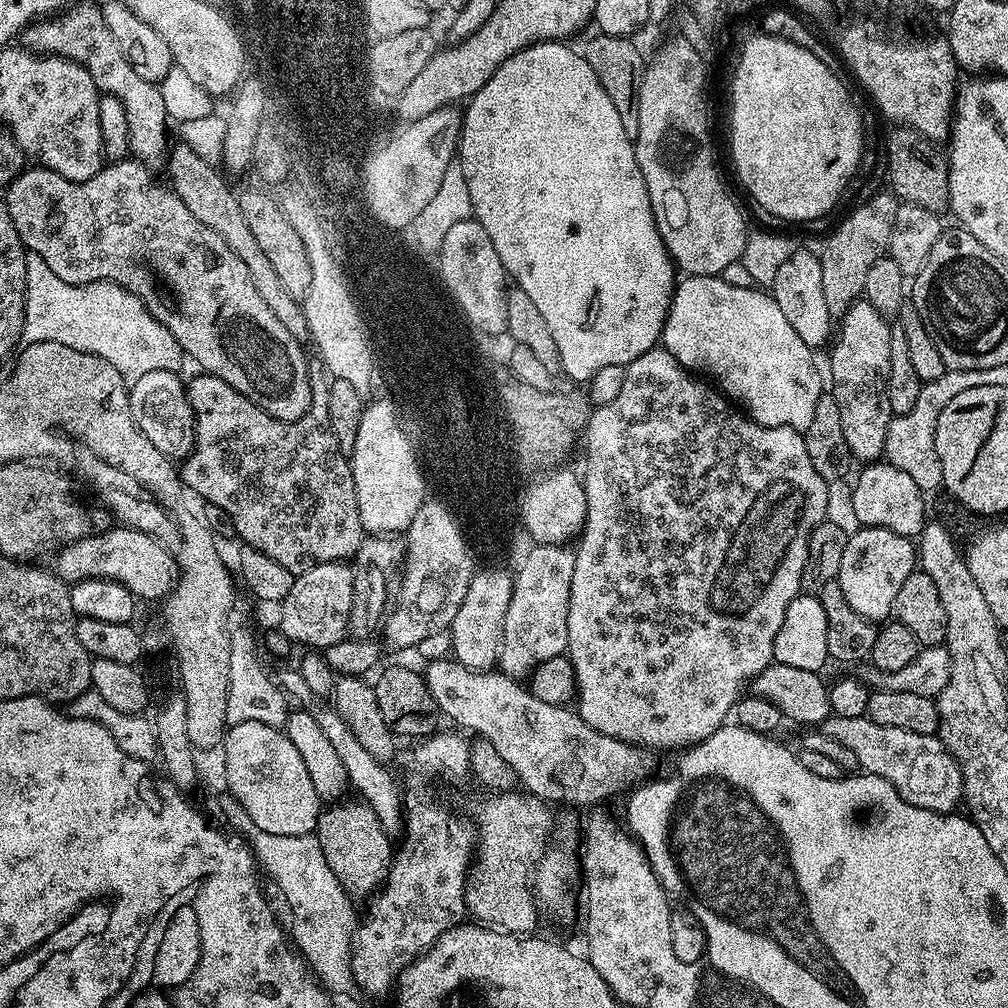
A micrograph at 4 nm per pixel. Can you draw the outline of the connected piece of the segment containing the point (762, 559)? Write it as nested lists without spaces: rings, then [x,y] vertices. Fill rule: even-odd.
[[[662,346],[651,348],[646,354],[634,358],[634,362],[626,365],[626,379],[624,385],[622,385],[622,391],[614,397],[614,402],[601,404],[593,411],[586,429],[586,437],[588,436],[588,473],[583,473],[582,483],[586,494],[586,502],[588,503],[588,513],[584,519],[584,531],[578,537],[580,545],[575,545],[574,548],[576,561],[574,562],[574,582],[570,582],[570,610],[566,618],[566,626],[568,627],[568,651],[566,655],[572,663],[572,669],[576,671],[580,717],[594,730],[598,730],[602,734],[612,736],[615,740],[623,740],[626,744],[643,746],[645,749],[680,748],[679,750],[684,750],[691,745],[699,744],[701,740],[710,738],[710,734],[718,732],[719,728],[731,717],[732,707],[740,701],[741,696],[745,695],[746,689],[756,679],[756,676],[762,674],[762,670],[766,670],[768,664],[773,663],[774,638],[782,627],[782,618],[786,618],[786,606],[790,606],[790,602],[794,602],[794,598],[801,595],[802,592],[800,583],[802,582],[802,570],[806,566],[810,534],[822,523],[826,514],[828,481],[822,478],[822,474],[818,474],[818,470],[814,470],[814,462],[810,462],[810,454],[806,454],[806,442],[801,429],[787,428],[786,426],[767,428],[761,424],[755,424],[753,420],[748,419],[743,411],[733,407],[711,383],[708,383],[708,385],[703,384],[703,382],[708,383],[690,374],[689,369],[682,368],[674,358],[674,354],[670,354]]]

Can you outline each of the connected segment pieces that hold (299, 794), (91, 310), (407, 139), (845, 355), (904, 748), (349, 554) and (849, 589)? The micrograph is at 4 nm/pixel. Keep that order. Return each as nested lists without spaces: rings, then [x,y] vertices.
[[[258,721],[234,724],[224,738],[223,752],[227,791],[242,802],[242,810],[250,814],[258,830],[291,836],[315,833],[322,801],[318,790],[314,790],[314,782],[310,782],[306,762],[302,762],[302,754],[298,754],[294,742],[290,742],[287,731]]]
[[[28,252],[26,255],[26,306],[24,307],[24,329],[20,335],[24,344],[34,342],[62,342],[62,346],[70,346],[70,350],[82,350],[86,354],[94,354],[98,358],[106,358],[118,374],[122,374],[125,382],[142,378],[142,374],[150,374],[150,370],[166,370],[179,373],[180,367],[186,364],[186,357],[174,334],[146,310],[146,306],[134,294],[130,294],[122,286],[111,284],[108,280],[90,282],[89,284],[67,284],[42,262],[38,254]]]
[[[455,107],[440,108],[426,118],[418,118],[416,128],[408,128],[392,148],[384,148],[376,160],[368,164],[368,176],[364,176],[364,188],[368,188],[368,205],[372,212],[387,224],[405,224],[412,220],[432,192],[440,184],[440,176],[446,175],[450,162],[457,159],[462,116]]]
[[[861,298],[846,310],[838,322],[838,331],[834,336],[832,348],[832,388],[830,395],[838,402],[842,414],[842,431],[846,433],[846,446],[850,446],[853,457],[860,462],[876,462],[884,455],[886,430],[892,421],[890,398],[888,397],[888,379],[890,378],[890,338],[892,324],[874,306]]]
[[[832,715],[818,725],[818,730],[826,738],[834,738],[834,742],[842,742],[842,746],[847,746],[854,758],[858,758],[860,768],[867,775],[886,778],[886,782],[890,782],[890,786],[896,788],[896,793],[902,799],[914,806],[922,806],[922,810],[952,814],[957,811],[956,803],[959,805],[963,801],[964,779],[960,767],[950,750],[946,750],[946,746],[940,741],[939,735],[913,734],[911,730],[898,730],[895,726],[878,726],[878,722],[874,722],[868,716],[842,718]]]
[[[320,358],[309,359],[308,381],[312,387],[312,401],[306,410],[306,414],[302,414],[302,418],[297,420],[275,420],[273,416],[266,414],[254,402],[245,400],[244,397],[240,396],[238,390],[234,390],[234,386],[222,382],[222,378],[207,374],[196,375],[200,376],[194,377],[192,381],[189,379],[186,384],[188,401],[192,407],[194,422],[196,423],[196,441],[192,447],[191,454],[183,461],[182,467],[184,469],[181,467],[178,472],[183,487],[185,489],[193,488],[201,496],[201,501],[214,506],[222,506],[222,510],[226,510],[226,514],[230,514],[233,533],[237,537],[240,535],[247,547],[262,550],[262,554],[267,554],[270,558],[274,558],[274,562],[279,562],[281,566],[286,566],[286,570],[290,570],[293,574],[305,572],[319,564],[351,561],[355,557],[356,551],[360,549],[360,543],[363,542],[366,533],[362,526],[362,518],[358,518],[358,498],[354,494],[352,465],[349,457],[338,446],[338,438],[334,438],[334,430],[330,426],[328,403],[330,402],[332,380],[323,361]]]
[[[861,526],[854,535],[849,536],[846,542],[846,551],[842,553],[842,566],[838,570],[836,579],[842,586],[842,594],[846,594],[846,602],[862,614],[862,618],[873,622],[884,622],[896,611],[898,589],[910,574],[918,568],[918,548],[909,537],[894,534],[894,530],[885,528],[866,528]]]

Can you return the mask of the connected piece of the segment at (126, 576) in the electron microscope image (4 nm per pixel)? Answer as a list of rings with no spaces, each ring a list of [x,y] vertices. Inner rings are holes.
[[[128,526],[132,528],[108,528],[105,532],[97,531],[95,534],[89,534],[83,537],[81,540],[76,540],[72,544],[66,544],[63,548],[59,549],[55,553],[56,565],[54,565],[54,571],[61,580],[65,582],[75,582],[77,580],[113,580],[118,582],[122,586],[126,586],[130,590],[133,596],[136,597],[137,601],[144,602],[144,600],[157,600],[157,602],[163,601],[167,597],[168,593],[176,587],[176,581],[180,579],[180,569],[177,565],[175,556],[172,555],[167,544],[161,544],[155,536],[145,532],[143,528],[139,526]]]

